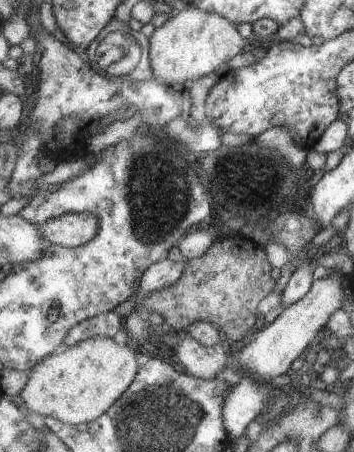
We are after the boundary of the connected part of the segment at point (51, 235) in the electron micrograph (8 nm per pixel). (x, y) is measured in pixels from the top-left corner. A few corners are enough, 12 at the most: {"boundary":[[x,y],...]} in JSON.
{"boundary":[[90,211],[46,221],[40,231],[50,247],[77,248],[98,235]]}

